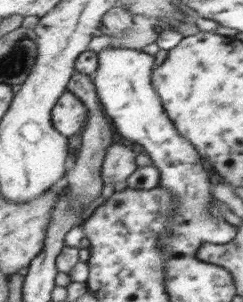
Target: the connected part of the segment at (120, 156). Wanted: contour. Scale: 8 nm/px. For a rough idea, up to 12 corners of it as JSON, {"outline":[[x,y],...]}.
{"outline":[[129,144],[107,149],[101,174],[104,184],[123,182],[138,169]]}

